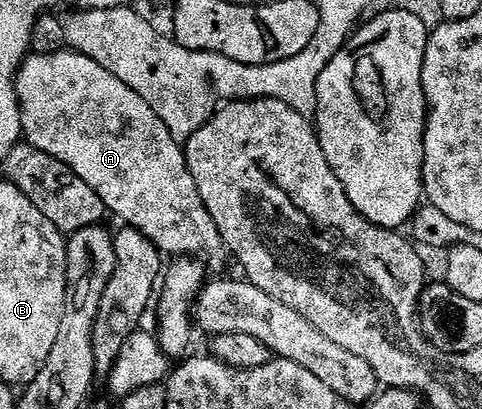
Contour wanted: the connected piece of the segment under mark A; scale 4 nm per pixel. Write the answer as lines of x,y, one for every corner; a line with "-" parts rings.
62,49
42,55
30,54
17,71
17,100
21,106
21,129
27,142
32,147
38,147
43,153
63,161
63,165
67,165
79,177
83,177
83,181
87,181
87,185
91,185
91,189
95,189
95,193
99,193
106,212
110,216
118,215
122,219
120,221
122,224
143,233
143,237
150,239
162,256
206,257
205,255
213,255
217,250
222,250
221,230
215,225
211,213
206,209
203,197
199,197
195,177
191,177
191,169
185,164
182,144
177,143
175,137
171,137
167,125
163,125
163,121
155,113
155,109
151,109
151,105
147,105
147,101
143,101
143,97
139,97
139,93
135,93
135,89
123,85
123,81
119,81
119,77
115,77
115,73
103,69
103,65
99,65
99,61
91,61
91,57
80,55
79,52
72,49

